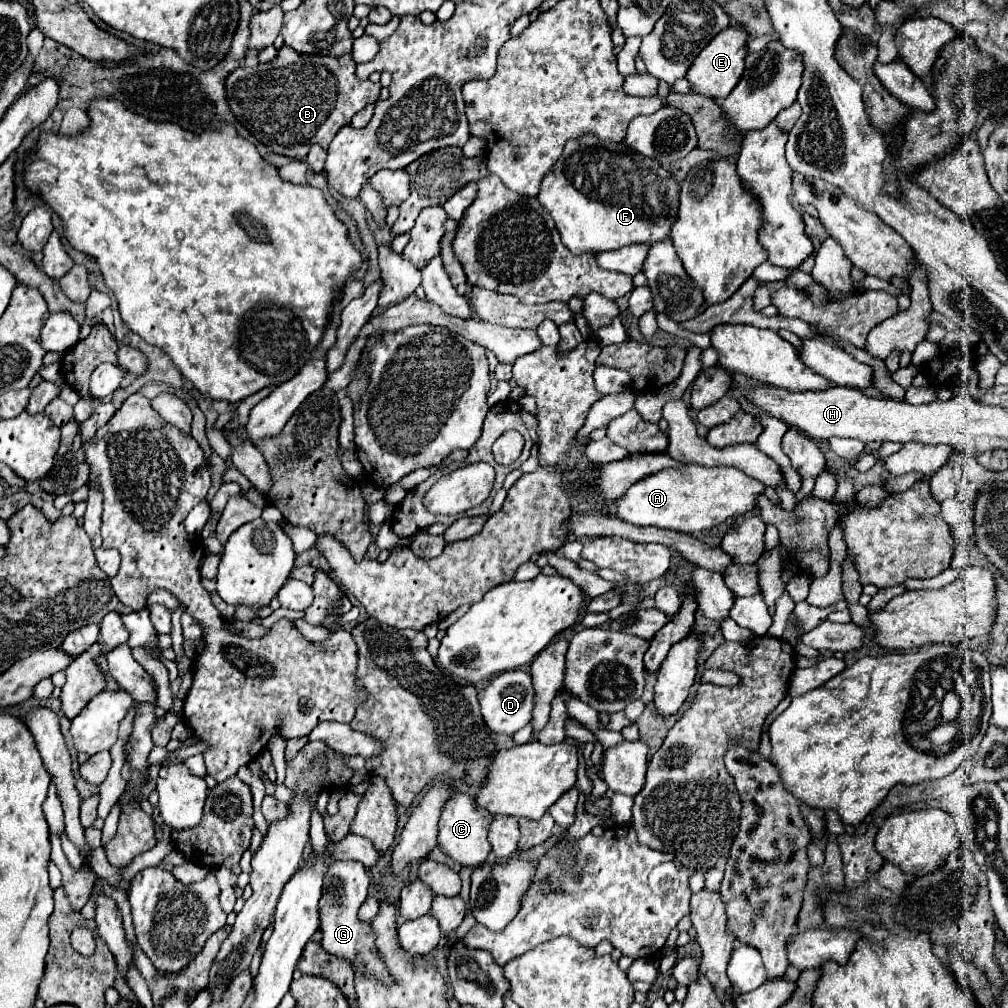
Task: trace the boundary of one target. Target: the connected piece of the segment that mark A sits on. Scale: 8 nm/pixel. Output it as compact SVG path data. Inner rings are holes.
M681 466L665 468L641 482L635 482L617 502L617 516L637 526L659 526L675 532L697 532L723 524L727 518L747 514L755 508L757 496L765 486L729 466Z

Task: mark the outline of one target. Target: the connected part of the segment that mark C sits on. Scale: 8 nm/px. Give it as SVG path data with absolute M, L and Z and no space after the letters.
M455 794L443 806L441 820L439 820L437 842L439 842L441 850L447 856L451 856L455 862L459 862L461 866L469 866L469 868L481 866L491 854L491 844L487 840L487 832L489 832L491 822L493 822L493 814L489 814L485 808L477 806L477 802L471 796Z

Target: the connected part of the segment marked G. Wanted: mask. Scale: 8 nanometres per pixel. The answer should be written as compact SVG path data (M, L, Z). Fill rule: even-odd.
M335 860L329 864L327 874L323 878L323 890L319 900L319 930L323 932L321 946L327 954L351 962L353 972L361 972L367 978L377 978L385 986L393 986L393 976L385 968L383 960L377 956L375 934L369 922L361 922L357 918L361 904L367 900L367 888L369 888L369 876L365 866L361 866L361 862Z

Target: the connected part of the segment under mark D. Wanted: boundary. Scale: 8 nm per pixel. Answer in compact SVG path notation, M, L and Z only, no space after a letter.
M519 668L493 676L487 688L479 694L479 704L481 704L481 716L493 732L513 736L517 730L521 730L525 724L531 722L531 710L533 710L531 676Z

